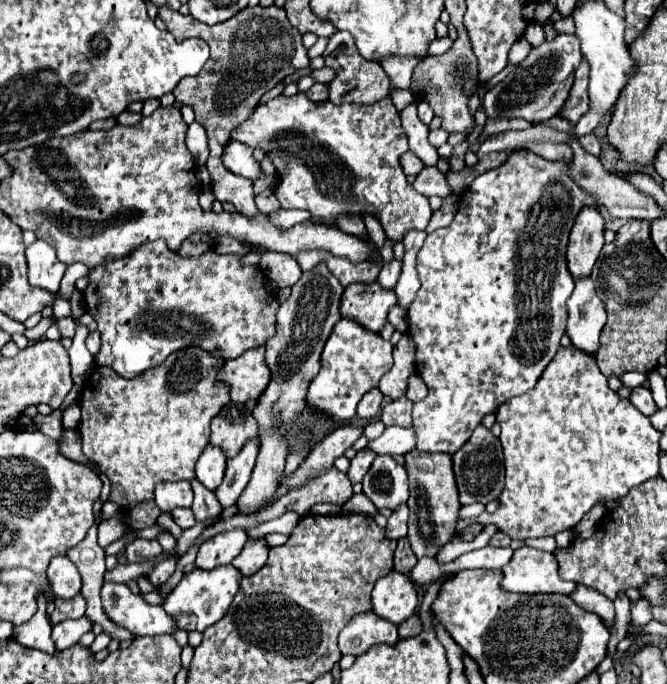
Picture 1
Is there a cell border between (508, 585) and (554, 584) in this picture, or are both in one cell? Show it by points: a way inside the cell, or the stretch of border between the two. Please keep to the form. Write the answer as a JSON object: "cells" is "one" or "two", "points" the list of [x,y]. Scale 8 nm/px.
{"cells":"one","points":[[531,580]]}

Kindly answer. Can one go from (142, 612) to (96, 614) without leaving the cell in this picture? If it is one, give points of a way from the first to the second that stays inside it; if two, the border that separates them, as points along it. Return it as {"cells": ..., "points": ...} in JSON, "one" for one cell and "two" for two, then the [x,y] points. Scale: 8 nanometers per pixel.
{"cells":"two","points":[[104,581],[101,588],[101,600],[106,615],[109,615],[114,623],[126,628],[135,637]]}

